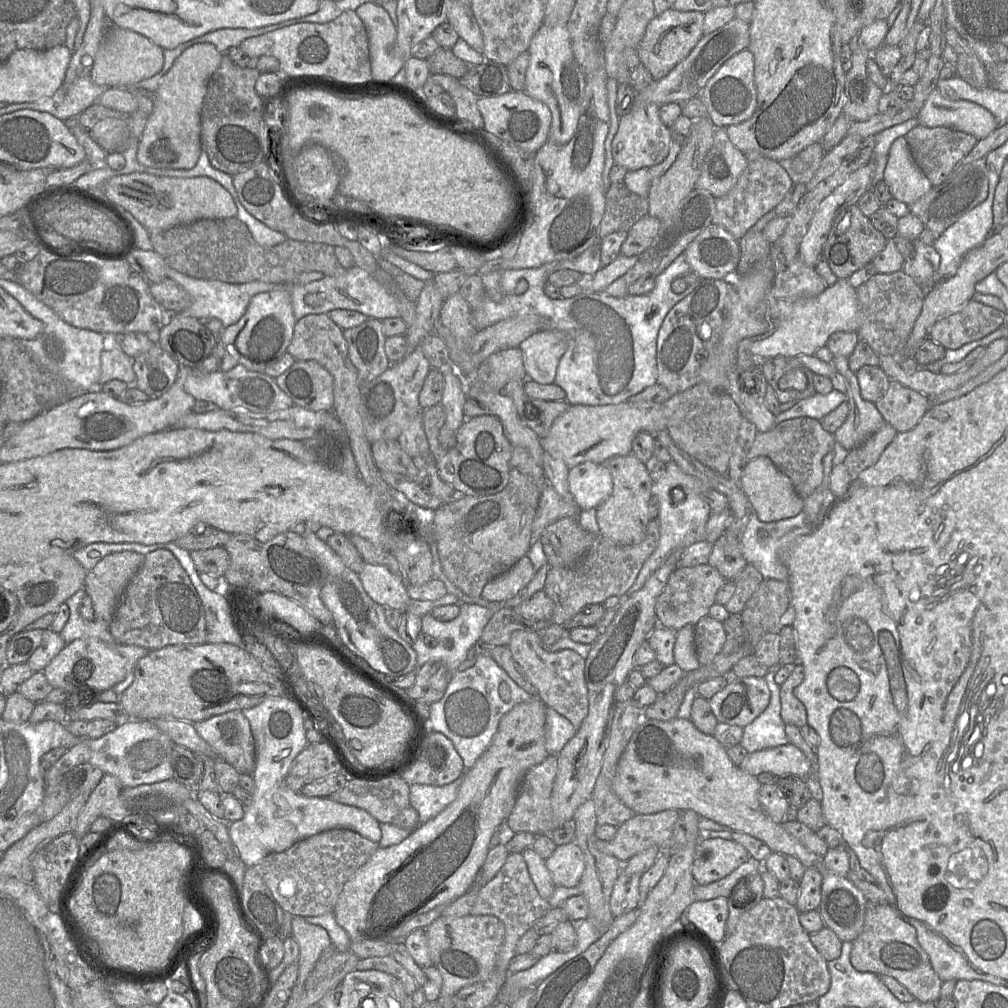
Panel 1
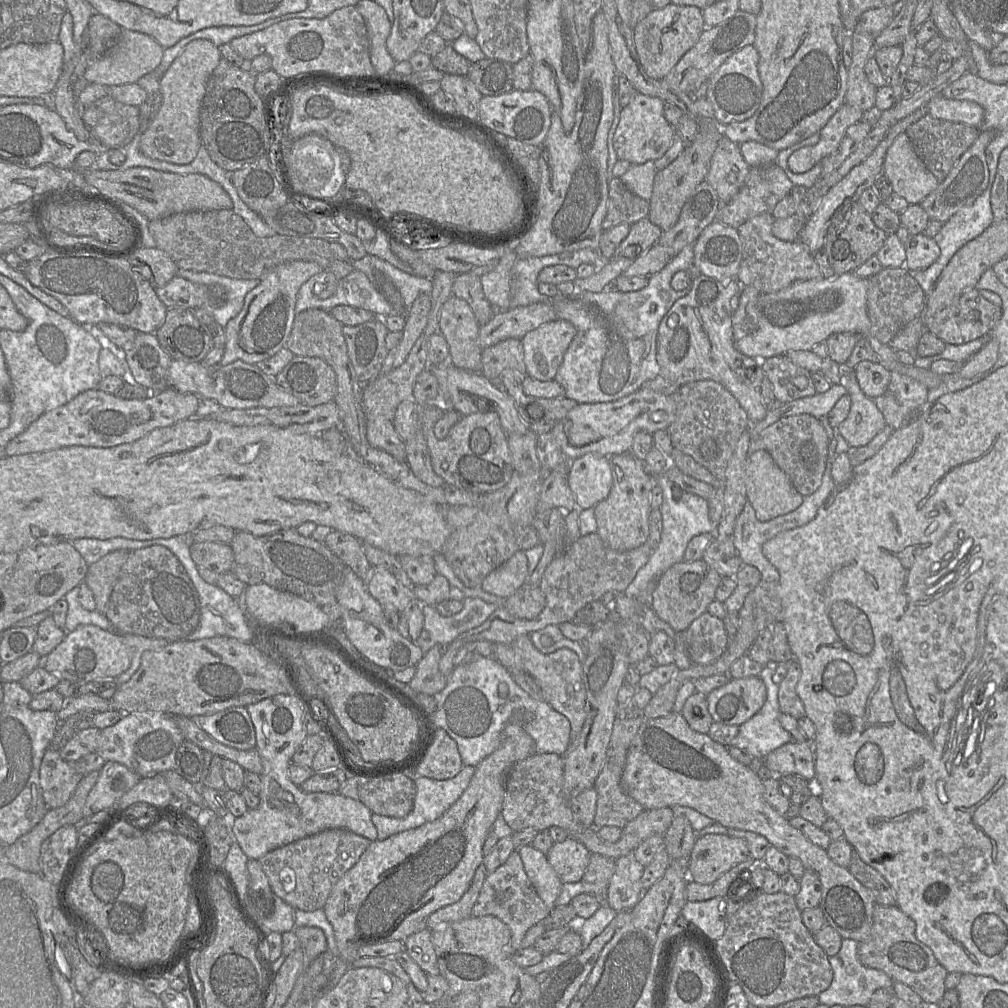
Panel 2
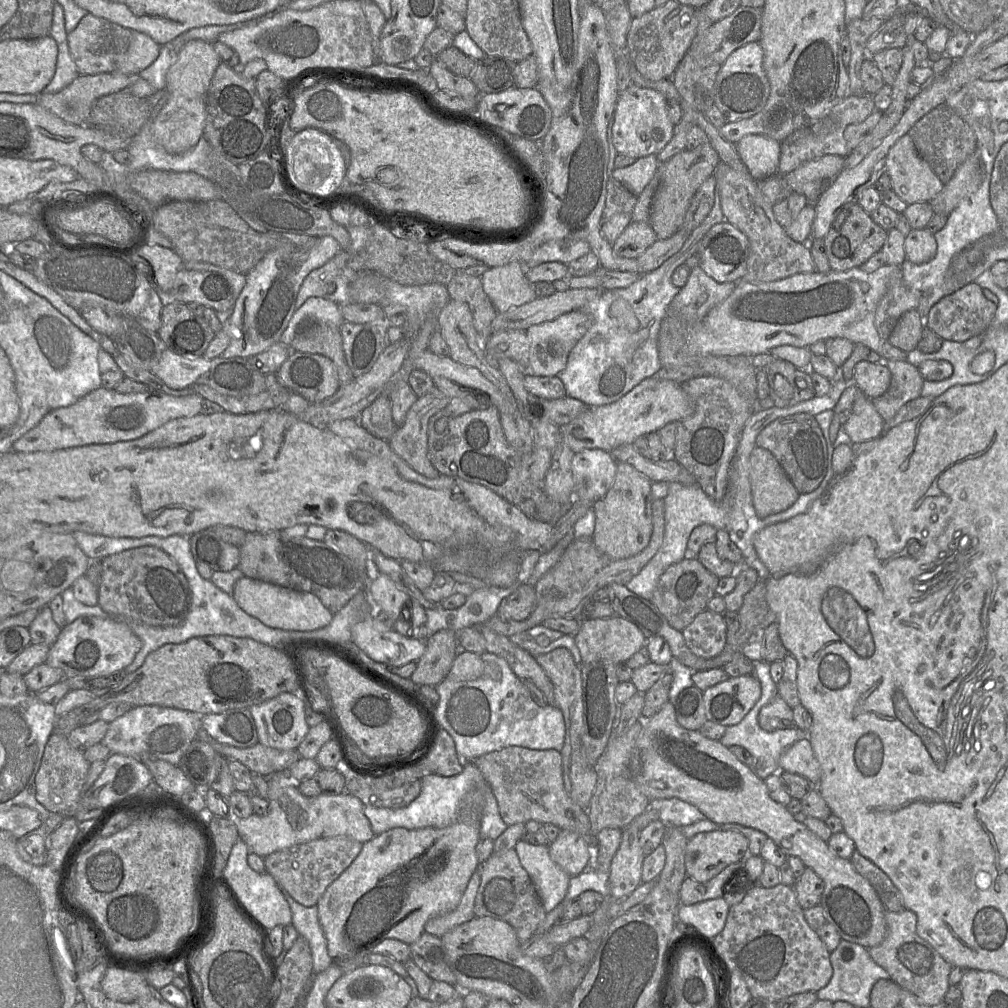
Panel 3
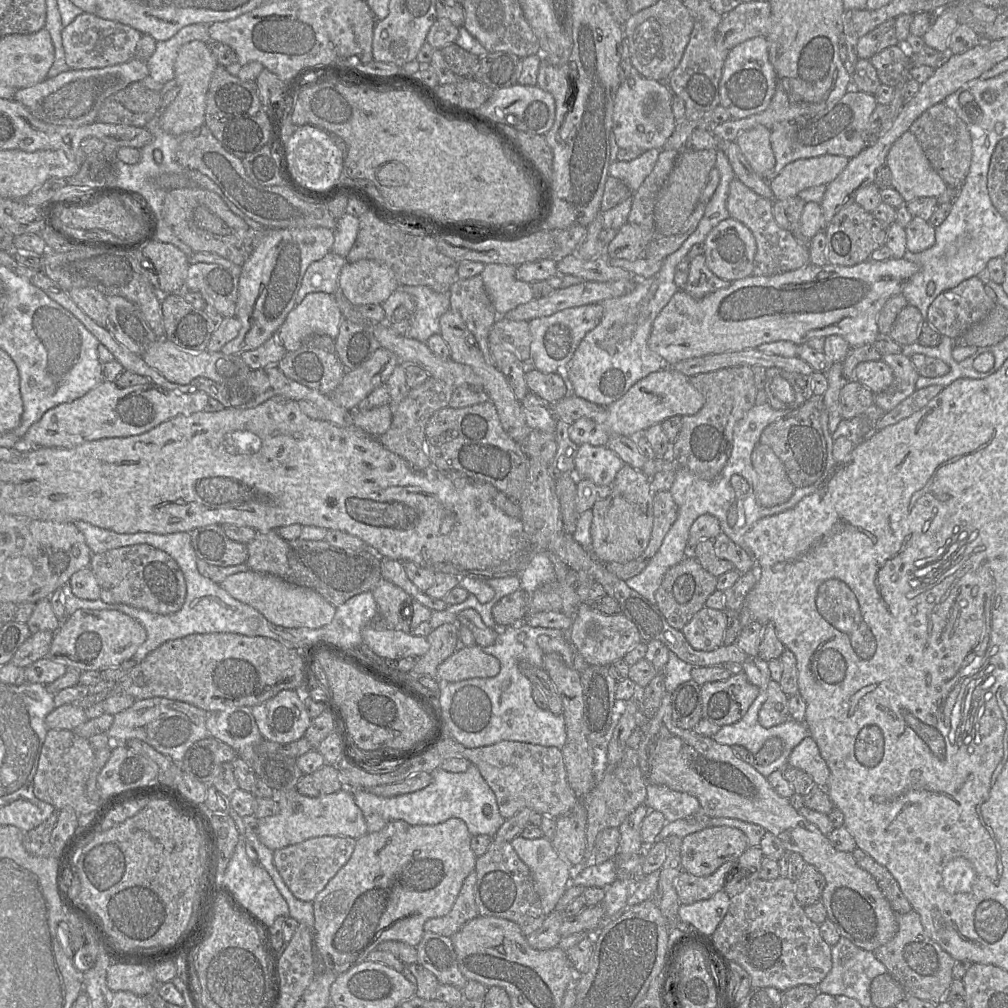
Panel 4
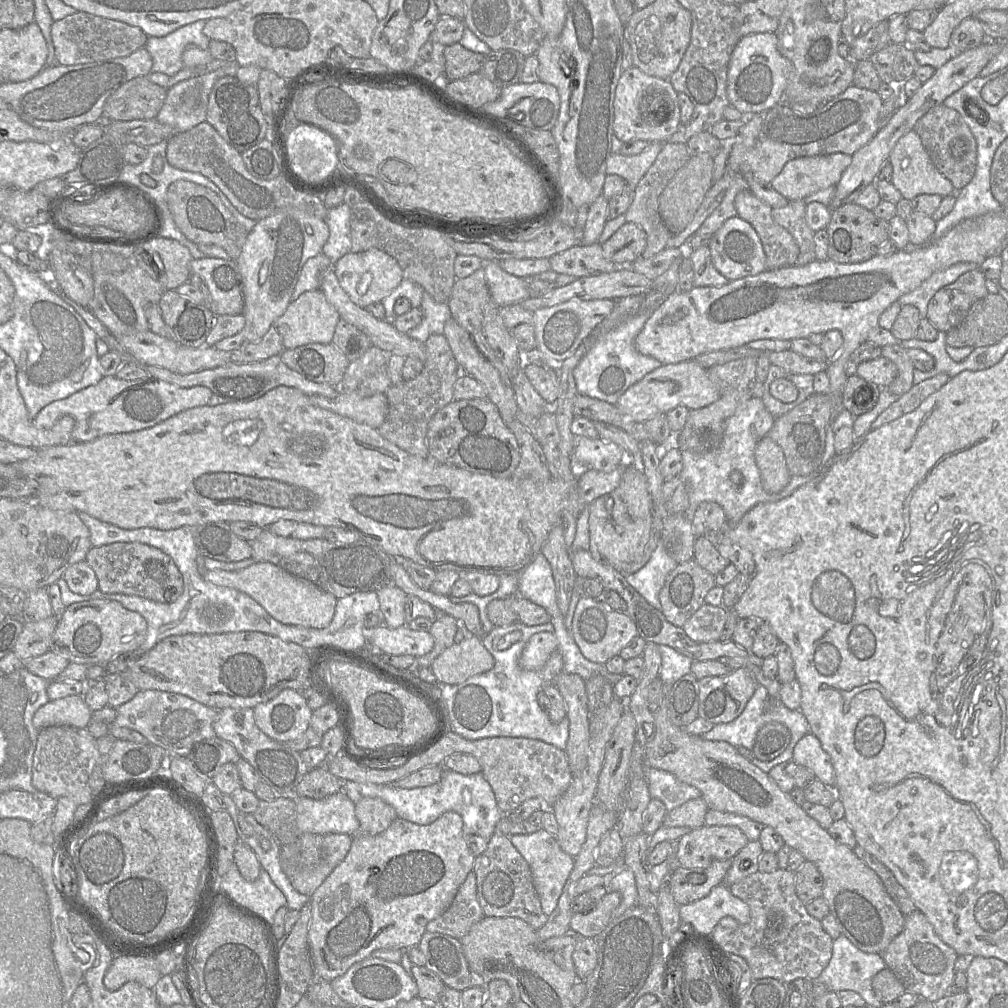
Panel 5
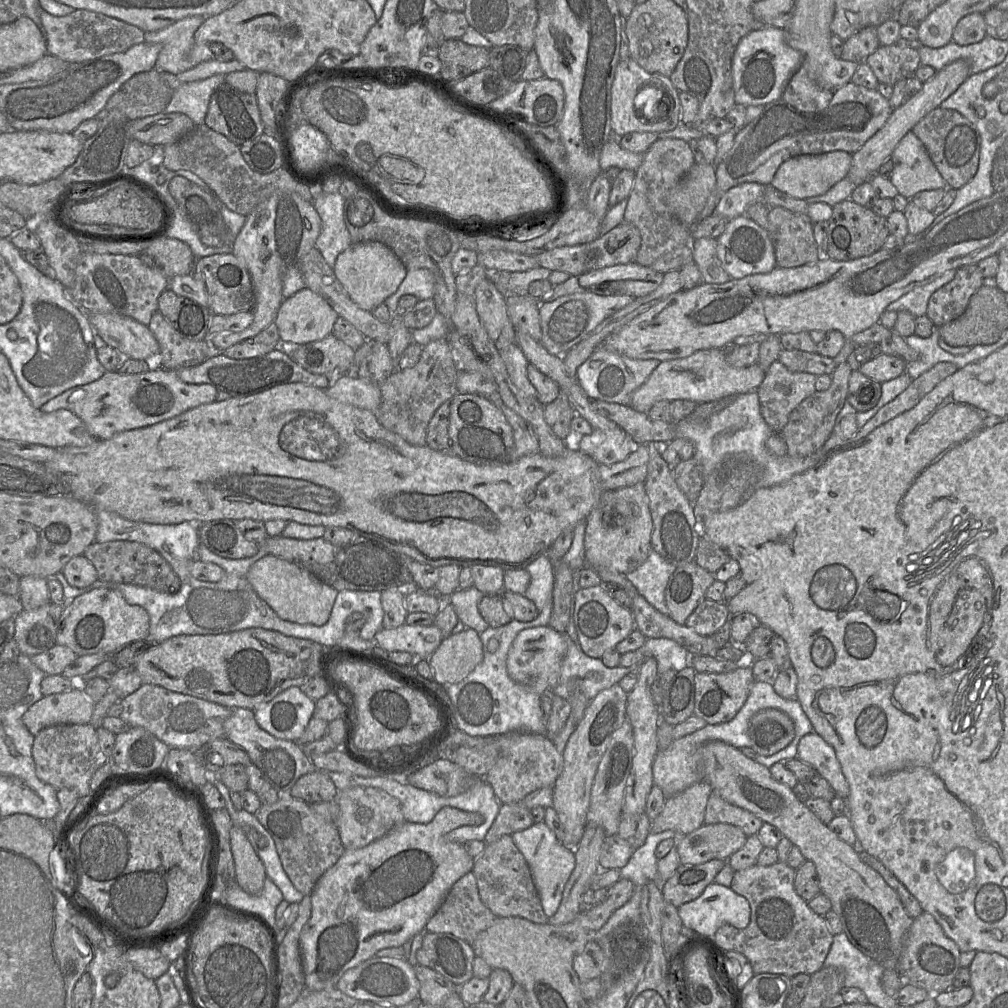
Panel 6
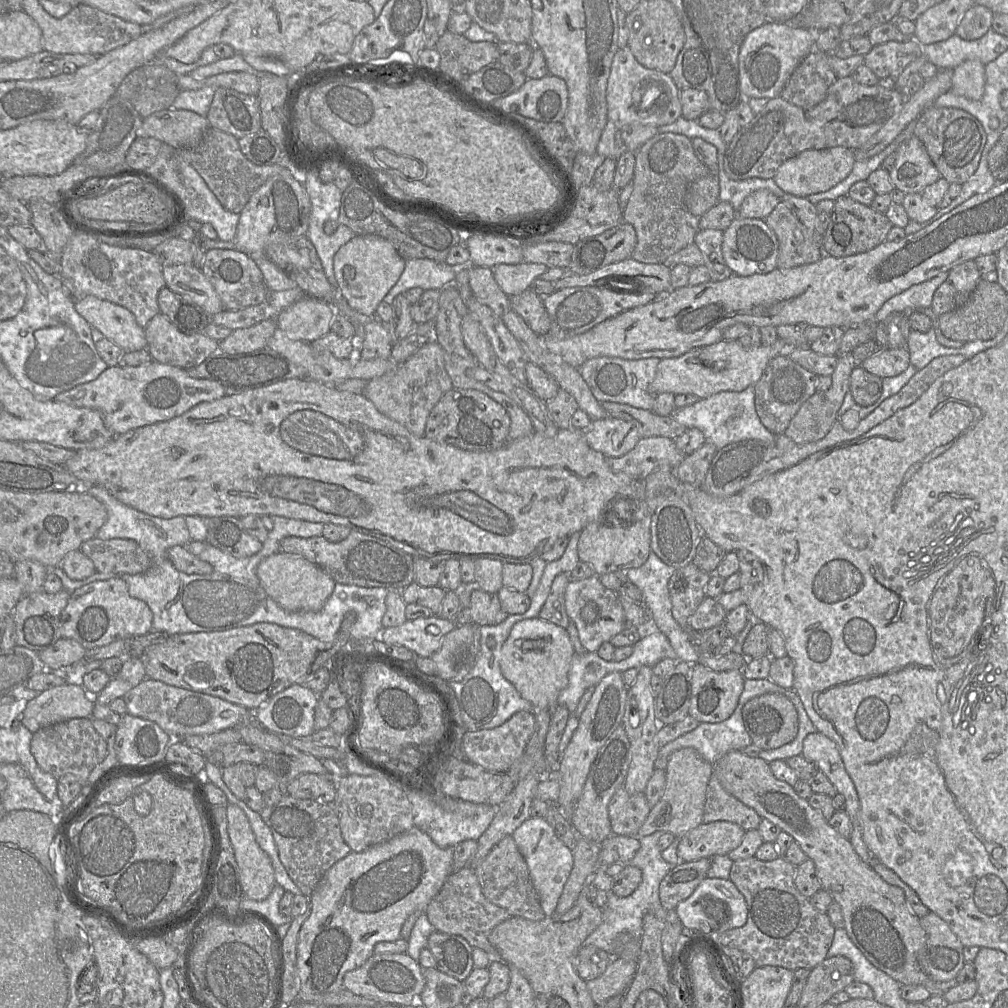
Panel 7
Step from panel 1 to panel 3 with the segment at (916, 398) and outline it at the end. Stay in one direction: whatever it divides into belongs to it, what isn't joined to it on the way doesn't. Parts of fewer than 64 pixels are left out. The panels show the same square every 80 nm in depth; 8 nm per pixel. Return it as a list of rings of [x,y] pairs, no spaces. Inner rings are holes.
[[[911,361],[883,362],[890,369],[891,383],[884,394],[871,400],[886,422],[893,418],[904,404],[921,396],[924,379],[917,366]]]

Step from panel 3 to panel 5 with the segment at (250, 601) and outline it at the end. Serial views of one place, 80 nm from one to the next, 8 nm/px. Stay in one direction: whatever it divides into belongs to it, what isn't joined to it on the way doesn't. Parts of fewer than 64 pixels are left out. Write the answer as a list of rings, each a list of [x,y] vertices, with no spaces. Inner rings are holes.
[[[255,562],[238,571],[215,569],[201,570],[201,573],[206,581],[249,595],[274,619],[283,624],[316,629],[326,628],[335,613],[337,598],[334,595],[320,589],[308,580],[293,576],[270,562]]]

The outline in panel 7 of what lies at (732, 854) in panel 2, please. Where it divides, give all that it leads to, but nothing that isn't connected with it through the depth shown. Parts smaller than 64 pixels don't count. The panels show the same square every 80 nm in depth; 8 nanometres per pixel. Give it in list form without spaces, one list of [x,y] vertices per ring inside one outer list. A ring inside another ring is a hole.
[[[729,821],[702,823],[680,837],[677,855],[682,862],[728,855],[741,844],[745,832]]]

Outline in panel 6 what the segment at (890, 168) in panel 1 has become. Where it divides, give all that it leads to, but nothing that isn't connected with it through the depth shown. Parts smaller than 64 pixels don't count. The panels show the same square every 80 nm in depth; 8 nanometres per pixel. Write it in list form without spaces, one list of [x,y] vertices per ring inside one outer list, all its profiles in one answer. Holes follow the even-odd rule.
[[[912,131],[900,140],[891,159],[893,169],[889,179],[907,199],[924,190],[948,188],[924,144]]]

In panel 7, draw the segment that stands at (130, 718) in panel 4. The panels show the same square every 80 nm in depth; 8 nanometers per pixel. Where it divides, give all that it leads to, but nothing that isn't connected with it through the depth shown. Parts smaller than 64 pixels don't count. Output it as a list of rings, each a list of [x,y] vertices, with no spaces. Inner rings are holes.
[[[147,677],[137,686],[132,687],[123,698],[128,714],[155,722],[172,739],[182,739],[188,735],[211,734],[239,725],[253,717],[253,713],[244,706]]]

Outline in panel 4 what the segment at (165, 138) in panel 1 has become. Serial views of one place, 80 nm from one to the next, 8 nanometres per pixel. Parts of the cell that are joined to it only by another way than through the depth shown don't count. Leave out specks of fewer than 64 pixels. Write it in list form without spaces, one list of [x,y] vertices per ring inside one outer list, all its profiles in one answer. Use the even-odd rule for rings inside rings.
[[[193,40],[180,48],[174,62],[174,79],[179,87],[179,93],[160,114],[160,126],[165,132],[181,136],[205,125],[207,93],[217,66],[217,60],[207,43]]]

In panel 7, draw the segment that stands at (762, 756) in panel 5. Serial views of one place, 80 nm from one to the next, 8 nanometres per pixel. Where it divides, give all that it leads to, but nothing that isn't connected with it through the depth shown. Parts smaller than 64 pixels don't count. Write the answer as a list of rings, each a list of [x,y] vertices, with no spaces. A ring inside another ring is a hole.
[[[768,693],[750,699],[742,709],[742,717],[752,744],[761,750],[790,743],[798,733],[797,710],[783,694]]]

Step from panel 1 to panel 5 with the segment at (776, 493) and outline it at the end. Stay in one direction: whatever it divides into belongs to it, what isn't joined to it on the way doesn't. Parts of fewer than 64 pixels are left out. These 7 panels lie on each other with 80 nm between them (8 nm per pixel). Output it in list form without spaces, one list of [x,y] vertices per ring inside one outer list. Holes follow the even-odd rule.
[[[766,435],[757,443],[754,455],[763,489],[768,493],[782,491],[791,478],[782,448]]]

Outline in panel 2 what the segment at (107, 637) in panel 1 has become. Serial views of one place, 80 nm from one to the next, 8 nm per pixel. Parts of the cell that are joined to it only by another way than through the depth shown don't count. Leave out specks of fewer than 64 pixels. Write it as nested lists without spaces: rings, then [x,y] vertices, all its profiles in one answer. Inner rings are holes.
[[[79,587],[71,589],[64,598],[68,603],[66,622],[63,627],[65,633],[69,633],[81,625],[95,625],[107,631],[114,630],[111,622],[103,613],[96,609],[89,611],[82,607],[79,602]]]

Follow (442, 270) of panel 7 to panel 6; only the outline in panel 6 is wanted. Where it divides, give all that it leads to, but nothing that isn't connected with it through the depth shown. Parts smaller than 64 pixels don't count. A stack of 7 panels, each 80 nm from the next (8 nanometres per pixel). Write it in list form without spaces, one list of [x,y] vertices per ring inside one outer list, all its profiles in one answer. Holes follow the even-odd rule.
[[[426,269],[407,270],[406,276],[397,290],[384,301],[390,312],[397,313],[398,300],[401,296],[411,294],[418,300],[433,298],[435,292],[435,278],[433,273]]]

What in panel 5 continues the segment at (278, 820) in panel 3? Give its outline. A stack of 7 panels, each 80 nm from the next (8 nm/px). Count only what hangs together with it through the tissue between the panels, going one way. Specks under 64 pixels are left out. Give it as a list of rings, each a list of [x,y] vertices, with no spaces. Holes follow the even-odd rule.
[[[341,789],[324,799],[294,798],[295,825],[303,833],[357,835],[355,803]]]

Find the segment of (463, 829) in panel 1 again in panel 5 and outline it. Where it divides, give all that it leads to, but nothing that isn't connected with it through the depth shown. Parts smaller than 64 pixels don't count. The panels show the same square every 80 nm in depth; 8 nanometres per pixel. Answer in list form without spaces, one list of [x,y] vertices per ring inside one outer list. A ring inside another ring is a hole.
[[[454,811],[443,813],[439,818],[429,825],[418,825],[408,820],[397,818],[382,833],[374,836],[352,836],[353,841],[349,852],[341,863],[327,876],[322,884],[310,896],[312,918],[308,929],[308,945],[311,961],[316,979],[331,982],[343,975],[354,964],[367,959],[371,953],[379,949],[409,950],[417,947],[426,925],[433,919],[442,915],[453,902],[455,895],[465,881],[469,872],[473,871],[475,856],[467,845],[467,839],[463,833],[463,820],[460,814]]]

